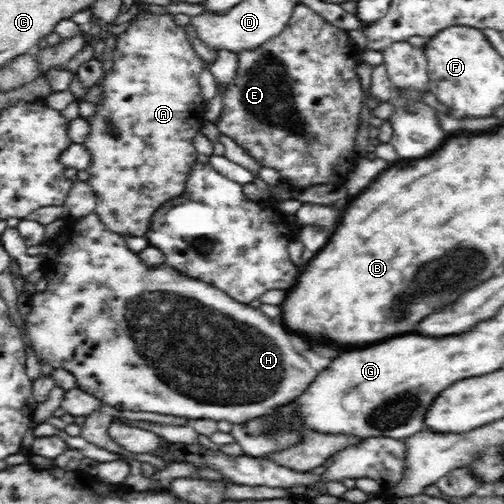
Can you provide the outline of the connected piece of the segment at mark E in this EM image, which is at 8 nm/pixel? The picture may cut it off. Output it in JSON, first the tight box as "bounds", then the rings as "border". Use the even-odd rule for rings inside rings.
{"bounds":[217,3,362,190],"border":[[[298,3],[293,15],[290,17],[289,23],[286,28],[278,36],[275,36],[270,42],[261,44],[256,50],[242,51],[237,55],[239,60],[237,75],[232,82],[229,82],[224,88],[223,102],[224,107],[222,113],[217,119],[217,127],[220,134],[230,138],[241,146],[248,155],[253,158],[262,166],[272,168],[278,172],[280,178],[290,186],[292,190],[302,190],[309,186],[324,184],[332,185],[334,187],[341,187],[345,184],[348,174],[354,169],[356,160],[359,160],[358,154],[354,152],[354,136],[358,124],[360,124],[360,112],[362,112],[362,85],[360,85],[360,77],[354,71],[356,68],[356,57],[354,60],[348,60],[348,46],[352,44],[348,41],[348,33],[344,34],[344,30],[336,28],[331,25],[326,19],[323,19],[314,10],[308,8],[304,3]]]}

